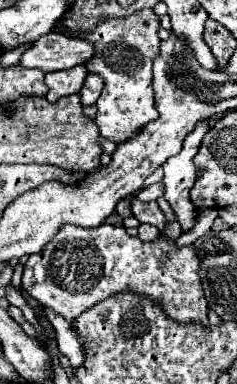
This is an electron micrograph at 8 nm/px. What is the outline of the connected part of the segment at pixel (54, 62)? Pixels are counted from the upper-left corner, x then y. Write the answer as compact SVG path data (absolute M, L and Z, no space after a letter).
M54 31L36 39L30 49L22 53L22 67L38 67L44 73L70 69L74 65L82 65L92 57L92 45L82 39L72 39L64 35L56 35Z

